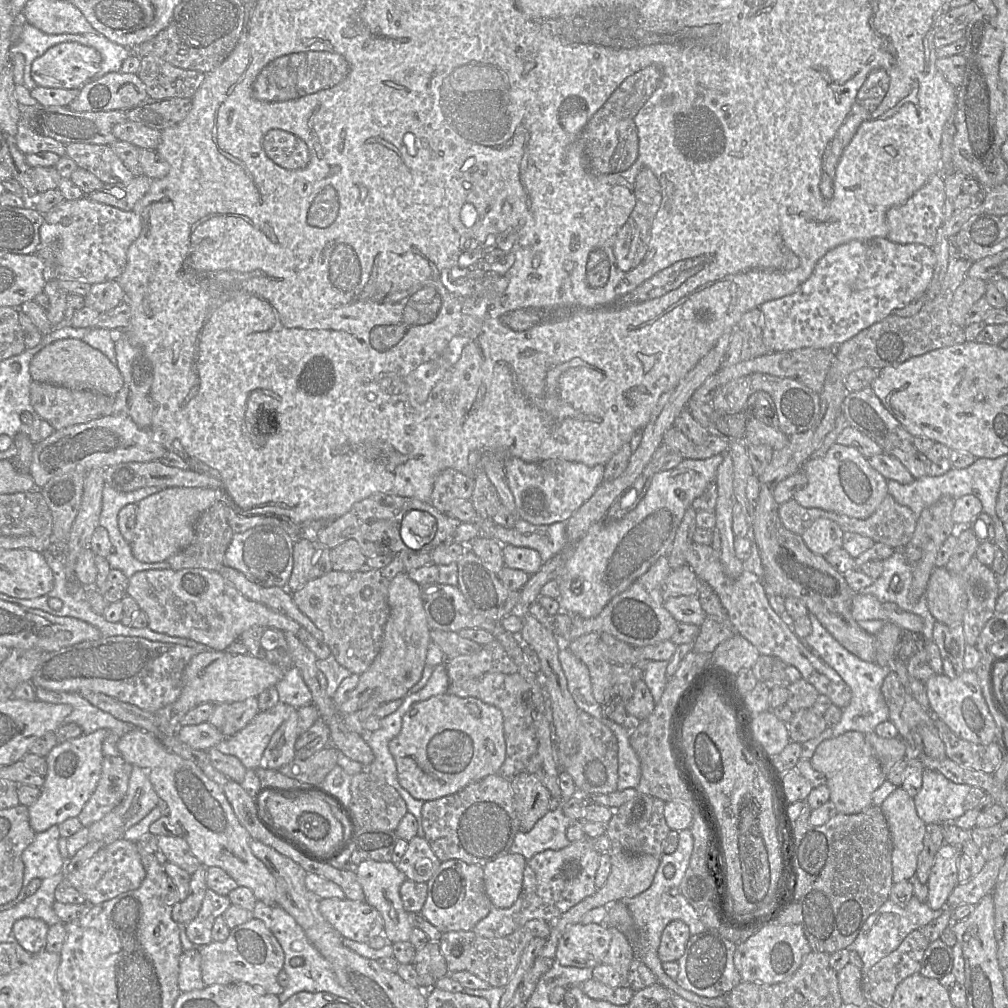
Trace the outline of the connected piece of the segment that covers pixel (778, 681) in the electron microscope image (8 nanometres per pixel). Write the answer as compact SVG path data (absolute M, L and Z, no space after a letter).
M759 655L751 668L757 681L769 689L774 687L787 688L792 683L802 679L800 672L793 666L772 656Z

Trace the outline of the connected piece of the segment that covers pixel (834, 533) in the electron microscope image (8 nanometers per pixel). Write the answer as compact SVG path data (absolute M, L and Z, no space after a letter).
M819 518L800 536L813 553L824 556L832 549L842 548L843 534L837 523Z

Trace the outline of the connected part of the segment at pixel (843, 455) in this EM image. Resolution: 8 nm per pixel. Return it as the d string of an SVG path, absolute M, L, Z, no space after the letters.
M834 443L823 456L809 458L800 471L806 475L807 484L792 499L806 508L866 519L889 494L887 479L871 467L867 458L857 449L839 443Z

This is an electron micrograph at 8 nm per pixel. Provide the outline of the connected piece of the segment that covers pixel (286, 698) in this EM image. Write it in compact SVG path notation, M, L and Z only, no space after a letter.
M294 665L286 670L284 677L277 682L275 688L281 703L297 709L313 704L312 693L304 682L300 670Z

